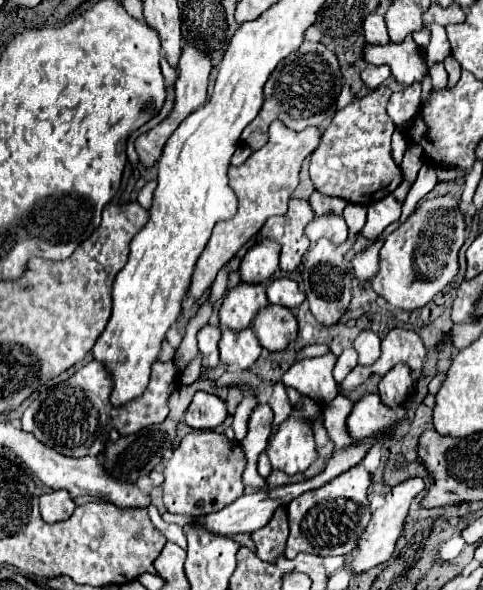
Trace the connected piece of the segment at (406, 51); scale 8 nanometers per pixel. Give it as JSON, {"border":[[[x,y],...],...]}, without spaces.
{"border":[[[407,36],[401,44],[395,44],[395,42],[389,42],[383,46],[365,44],[361,50],[361,56],[365,62],[375,66],[381,66],[381,64],[391,66],[393,76],[403,86],[421,82],[427,72],[427,68],[423,68],[423,54],[411,36]]]}

